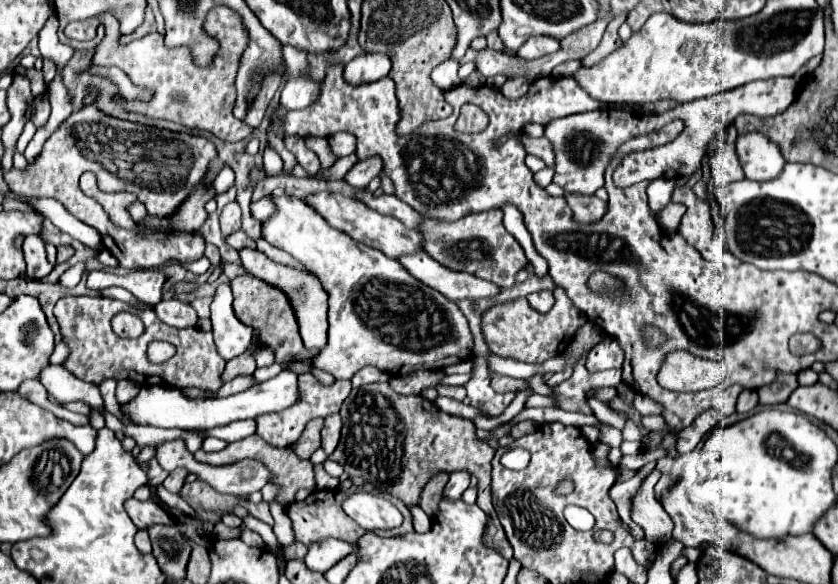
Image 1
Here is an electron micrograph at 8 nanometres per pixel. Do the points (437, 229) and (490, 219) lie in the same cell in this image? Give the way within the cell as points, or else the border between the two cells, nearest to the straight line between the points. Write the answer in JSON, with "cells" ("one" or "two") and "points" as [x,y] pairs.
{"cells":"one","points":[[490,222]]}

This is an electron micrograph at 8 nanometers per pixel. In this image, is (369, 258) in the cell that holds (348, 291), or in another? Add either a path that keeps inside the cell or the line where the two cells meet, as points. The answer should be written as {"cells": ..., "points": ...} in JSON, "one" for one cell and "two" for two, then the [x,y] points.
{"cells":"one","points":[[347,268]]}

